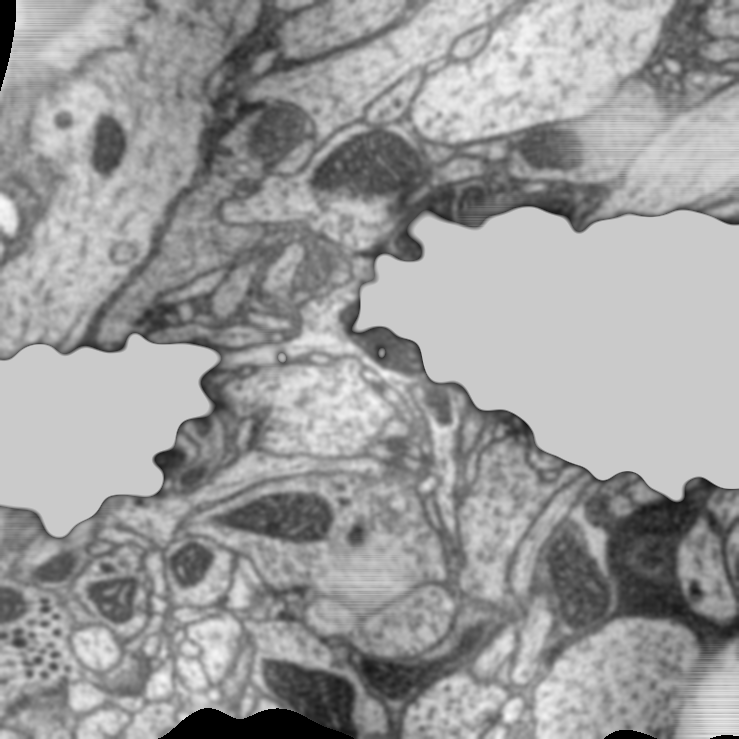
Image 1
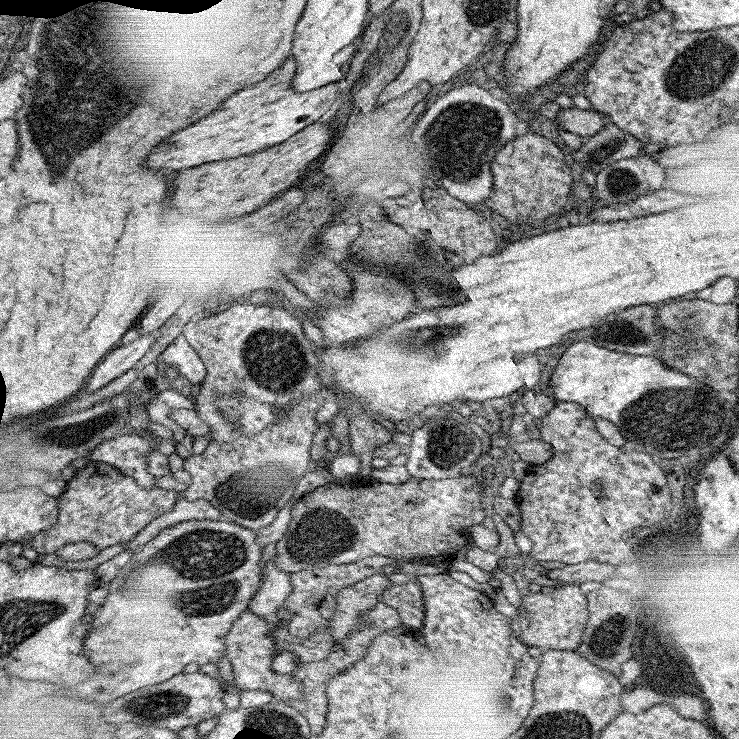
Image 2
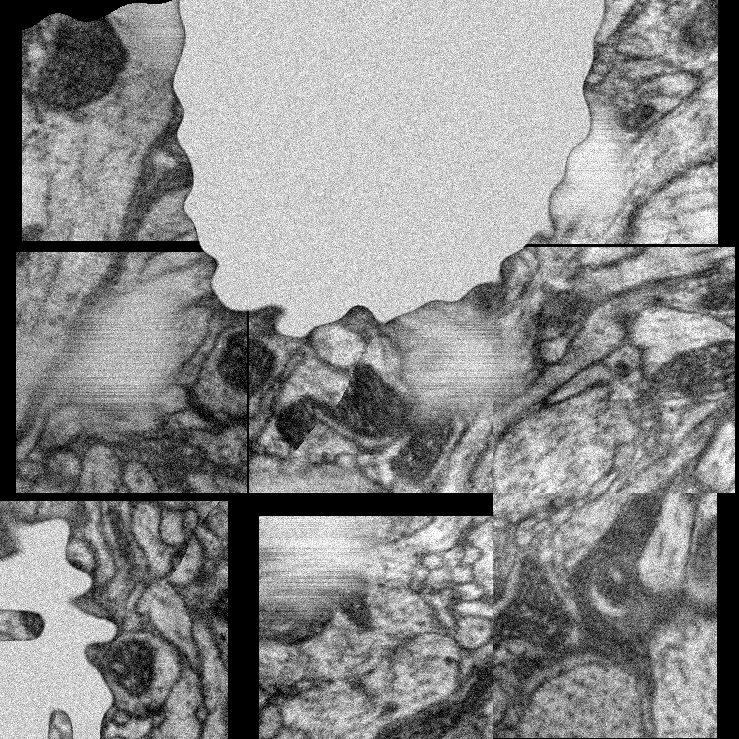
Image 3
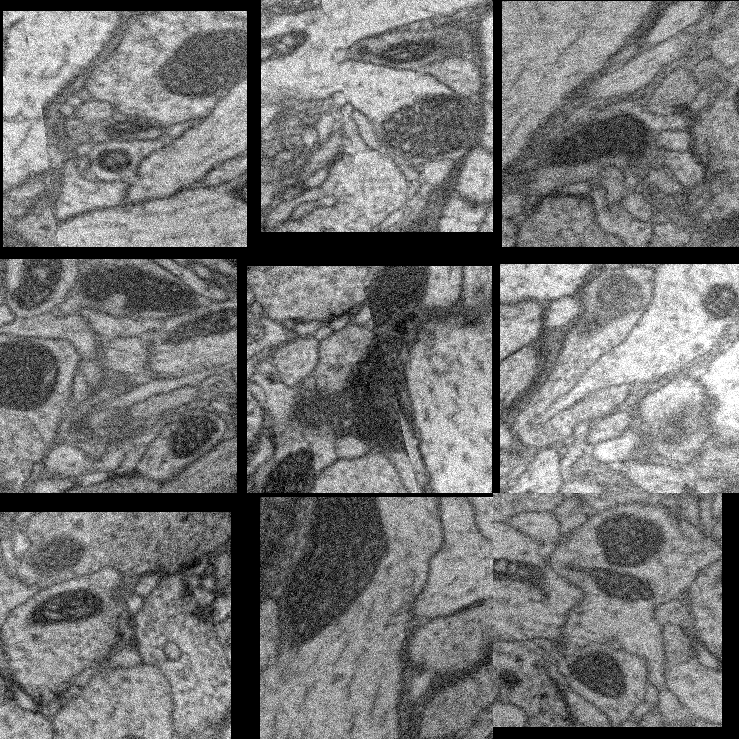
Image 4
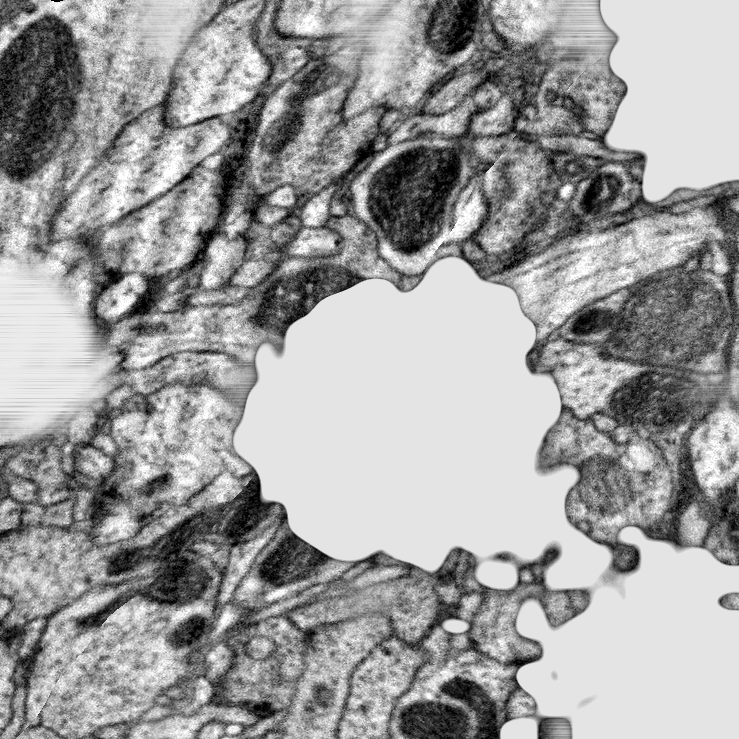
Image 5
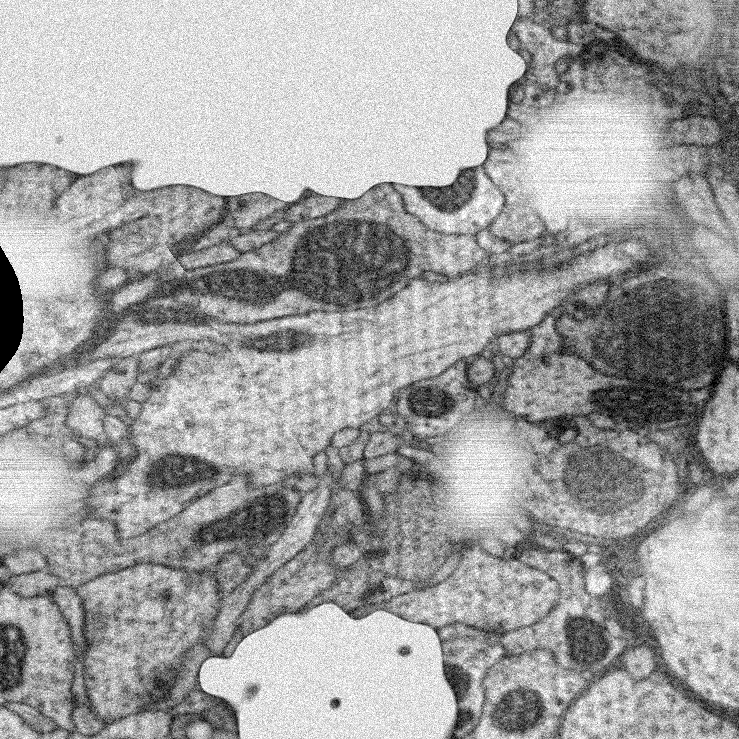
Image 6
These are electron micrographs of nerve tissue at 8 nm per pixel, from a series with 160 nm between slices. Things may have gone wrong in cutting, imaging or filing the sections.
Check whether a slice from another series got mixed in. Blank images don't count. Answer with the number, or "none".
none

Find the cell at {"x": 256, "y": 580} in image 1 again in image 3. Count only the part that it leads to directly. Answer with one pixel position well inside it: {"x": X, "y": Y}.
{"x": 167, "y": 609}

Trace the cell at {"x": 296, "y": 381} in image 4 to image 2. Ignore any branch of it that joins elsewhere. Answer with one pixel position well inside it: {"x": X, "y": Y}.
{"x": 549, "y": 621}

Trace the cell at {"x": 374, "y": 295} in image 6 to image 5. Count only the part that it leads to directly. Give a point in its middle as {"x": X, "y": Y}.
{"x": 304, "y": 307}

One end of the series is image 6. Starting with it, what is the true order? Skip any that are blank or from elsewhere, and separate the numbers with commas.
6, 5, 2, 4, 3, 1

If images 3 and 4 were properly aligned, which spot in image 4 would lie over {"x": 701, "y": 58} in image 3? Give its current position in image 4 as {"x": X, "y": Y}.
{"x": 199, "y": 96}

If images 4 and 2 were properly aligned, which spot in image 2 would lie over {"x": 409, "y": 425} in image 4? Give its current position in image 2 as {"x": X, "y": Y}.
{"x": 715, "y": 714}

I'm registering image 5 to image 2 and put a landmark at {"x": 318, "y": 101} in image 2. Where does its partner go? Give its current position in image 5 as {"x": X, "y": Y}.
{"x": 225, "y": 127}

